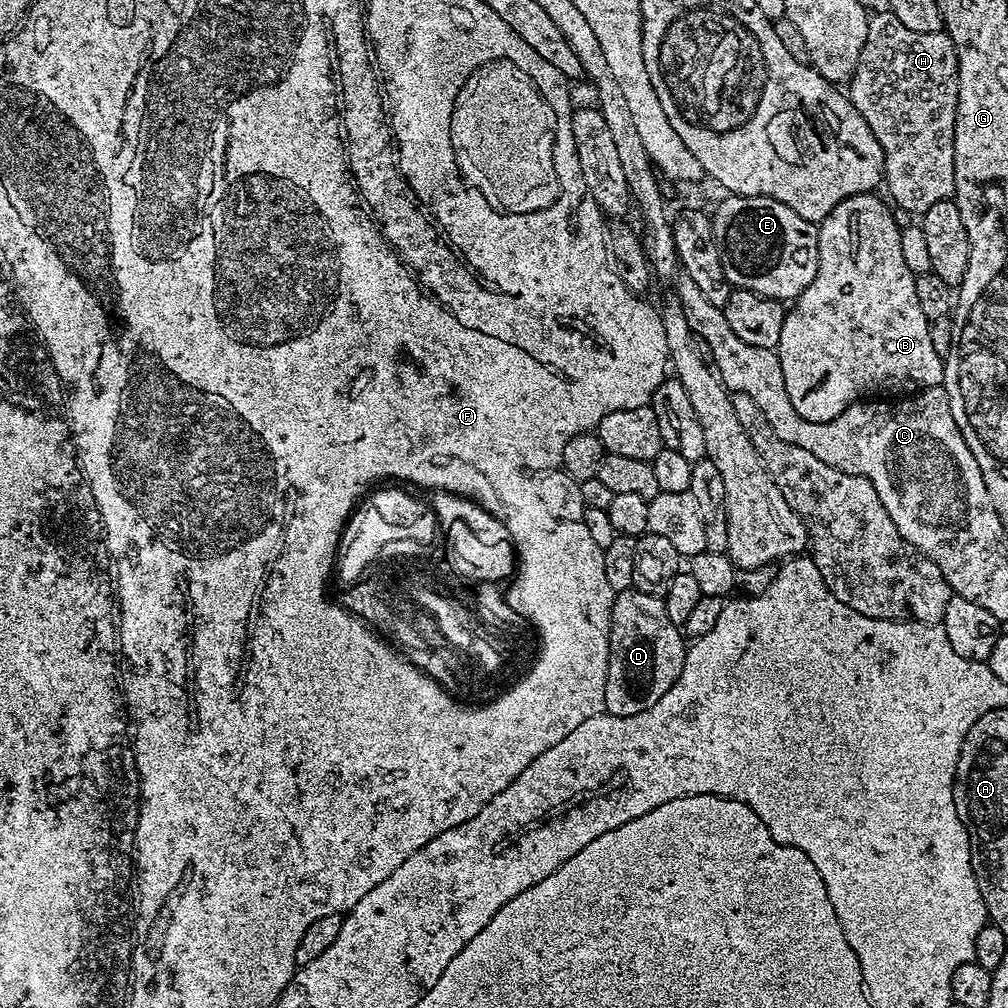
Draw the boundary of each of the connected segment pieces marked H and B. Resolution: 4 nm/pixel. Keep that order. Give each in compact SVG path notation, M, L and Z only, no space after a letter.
M890 10L887 12L877 12L868 21L868 33L866 34L866 46L862 46L862 58L858 58L858 66L854 70L850 81L850 99L852 105L858 110L858 114L862 114L862 118L866 118L866 126L870 126L870 130L874 130L874 138L878 138L878 146L882 146L884 151L884 179L883 183L888 184L888 192L892 195L891 203L895 206L910 210L915 214L922 214L926 210L930 210L930 206L934 206L934 202L942 202L943 200L953 199L956 195L956 179L954 178L954 126L956 125L956 111L958 110L958 54L954 50L954 42L948 37L948 33L941 30L939 32L931 32L930 34L918 34L918 30L909 30L907 26L902 26L902 22L898 22L898 18Z
M863 192L857 196L846 198L830 210L830 214L825 220L820 221L818 227L818 274L806 290L797 296L794 303L785 311L782 322L782 334L778 351L782 362L782 378L786 378L786 394L790 398L790 406L806 418L806 422L830 422L838 418L852 404L863 401L865 398L875 397L877 394L888 394L884 392L896 392L899 388L912 388L923 390L925 388L935 388L944 383L944 362L934 350L932 341L932 330L930 321L926 314L922 314L922 306L918 306L918 294L916 293L916 276L912 274L909 266L902 256L901 228L895 225L892 217L892 208L887 203L883 204L879 200L879 195L871 192Z

